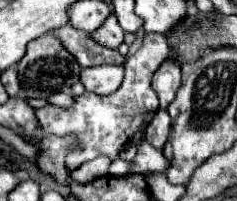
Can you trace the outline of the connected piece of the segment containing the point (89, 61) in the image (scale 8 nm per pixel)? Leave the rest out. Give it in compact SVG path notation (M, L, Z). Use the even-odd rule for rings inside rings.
M65 25L63 29L51 31L55 37L61 39L61 43L67 47L67 51L71 51L71 55L77 57L81 67L93 67L93 65L123 65L123 57L119 55L117 49L107 49L101 47L99 43L93 41L93 37L85 31L79 31L71 25Z

